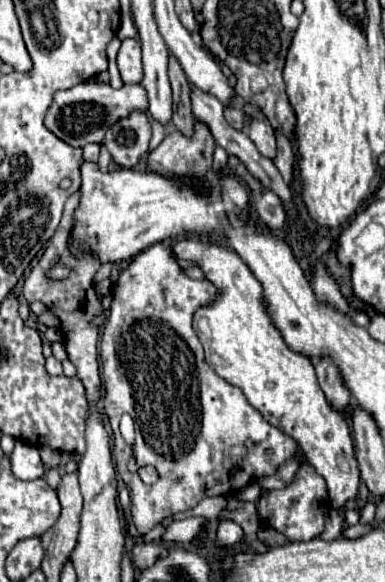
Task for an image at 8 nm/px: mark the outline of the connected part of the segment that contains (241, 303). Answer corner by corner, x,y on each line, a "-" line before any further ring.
182,239
174,245
174,253
178,259
192,259
200,265
200,269
206,273
206,279
212,281
218,287
218,299
210,307
202,307
194,313
194,331
198,333
198,339
204,345
206,363
214,367
214,371
230,381
232,385
240,387
246,395
248,403
274,427
278,427
284,435
292,437
298,443
300,449
300,463
312,465
316,473
326,481
328,495
334,507
344,507
348,501
358,497
360,489
360,469
354,455
352,435
350,427
346,423
346,417
340,409
336,409
324,395
324,391
318,385
314,365
310,357
292,351
280,329
274,325
270,313
268,313
268,301
262,295
262,285
250,271
250,267
230,249
218,247
218,245
204,245
198,239

